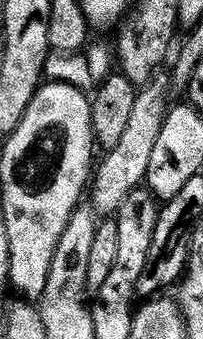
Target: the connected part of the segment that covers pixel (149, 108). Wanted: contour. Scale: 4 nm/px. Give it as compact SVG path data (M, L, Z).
M157 72L147 84L137 89L126 128L123 129L118 144L103 151L104 159L95 163L90 174L90 206L97 215L115 215L116 209L122 204L122 200L126 200L128 193L144 182L146 164L150 164L150 152L154 148L154 140L158 140L158 128L162 128L164 113L170 105L168 90L170 91L170 78L164 72Z

